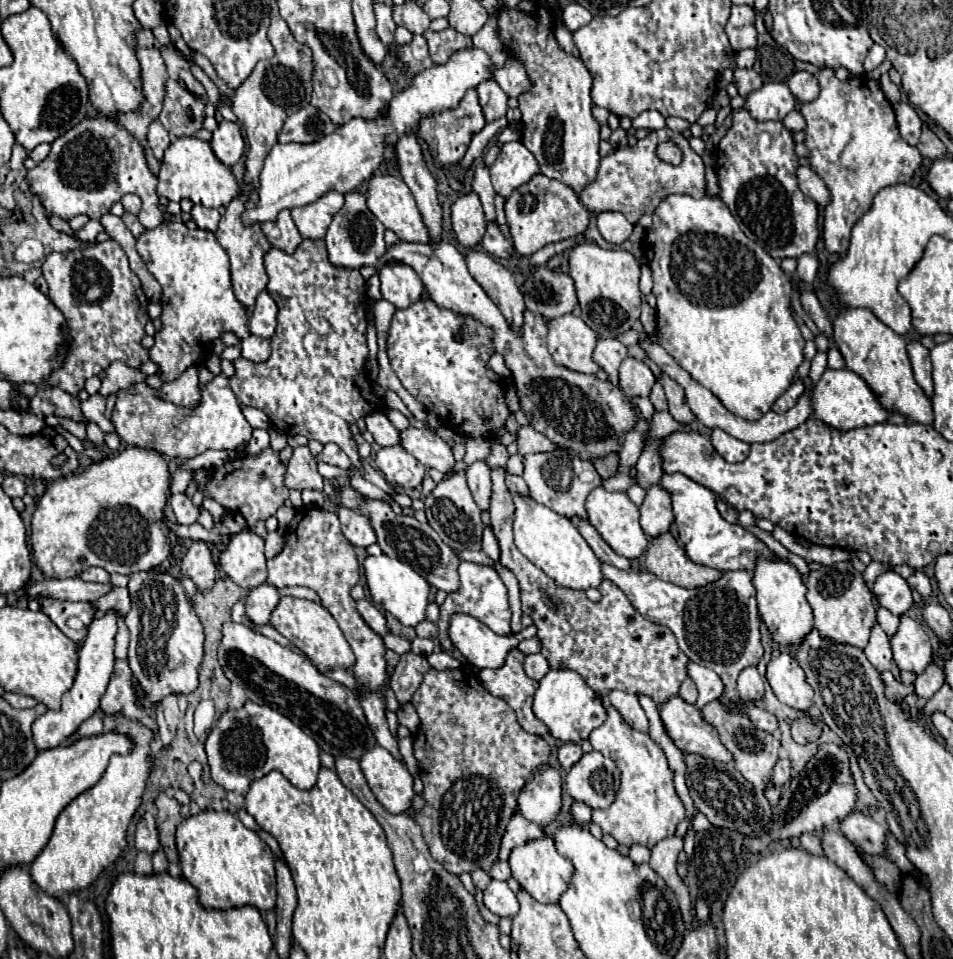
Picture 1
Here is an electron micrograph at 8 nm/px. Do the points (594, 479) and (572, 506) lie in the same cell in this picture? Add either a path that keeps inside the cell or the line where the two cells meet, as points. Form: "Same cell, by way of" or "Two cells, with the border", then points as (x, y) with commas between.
Same cell, by way of (580, 500)

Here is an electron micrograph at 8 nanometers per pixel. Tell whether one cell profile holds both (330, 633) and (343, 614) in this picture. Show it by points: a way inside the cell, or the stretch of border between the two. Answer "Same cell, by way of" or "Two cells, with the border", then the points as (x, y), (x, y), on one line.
Two cells, with the border (322, 605), (332, 614), (340, 630), (344, 633), (348, 644), (350, 644), (354, 651), (356, 663), (351, 672)

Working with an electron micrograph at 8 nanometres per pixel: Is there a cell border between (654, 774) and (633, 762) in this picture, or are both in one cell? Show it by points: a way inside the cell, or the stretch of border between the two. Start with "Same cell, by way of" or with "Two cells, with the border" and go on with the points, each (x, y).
Same cell, by way of (644, 766)

